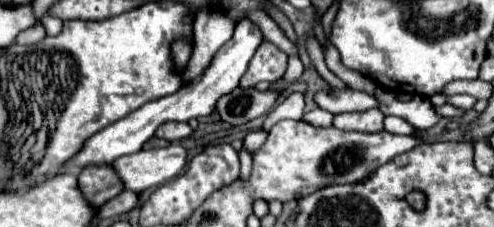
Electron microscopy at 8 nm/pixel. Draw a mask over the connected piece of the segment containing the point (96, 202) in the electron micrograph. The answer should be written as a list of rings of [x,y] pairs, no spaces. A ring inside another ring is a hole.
[[[110,165],[86,167],[78,175],[78,187],[90,207],[100,207],[122,193],[122,183]]]

